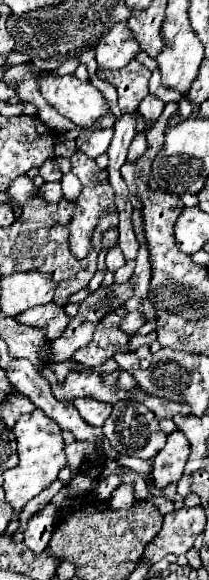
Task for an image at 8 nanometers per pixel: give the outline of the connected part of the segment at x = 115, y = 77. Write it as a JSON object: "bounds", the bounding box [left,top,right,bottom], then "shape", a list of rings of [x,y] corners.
{"bounds":[98,60,150,112],"shape":[[[132,60],[122,70],[98,70],[98,78],[110,82],[118,90],[118,104],[122,112],[134,112],[142,98],[148,94],[150,70],[142,66],[138,60]]]}

